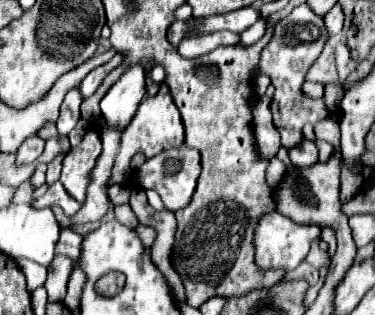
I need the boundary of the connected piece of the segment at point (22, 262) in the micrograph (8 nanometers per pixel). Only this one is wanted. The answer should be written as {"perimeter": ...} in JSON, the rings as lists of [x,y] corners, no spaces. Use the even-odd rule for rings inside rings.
{"perimeter":[[[17,258],[16,262],[20,266],[27,281],[27,288],[32,293],[38,286],[45,283],[47,268],[25,258]]]}

